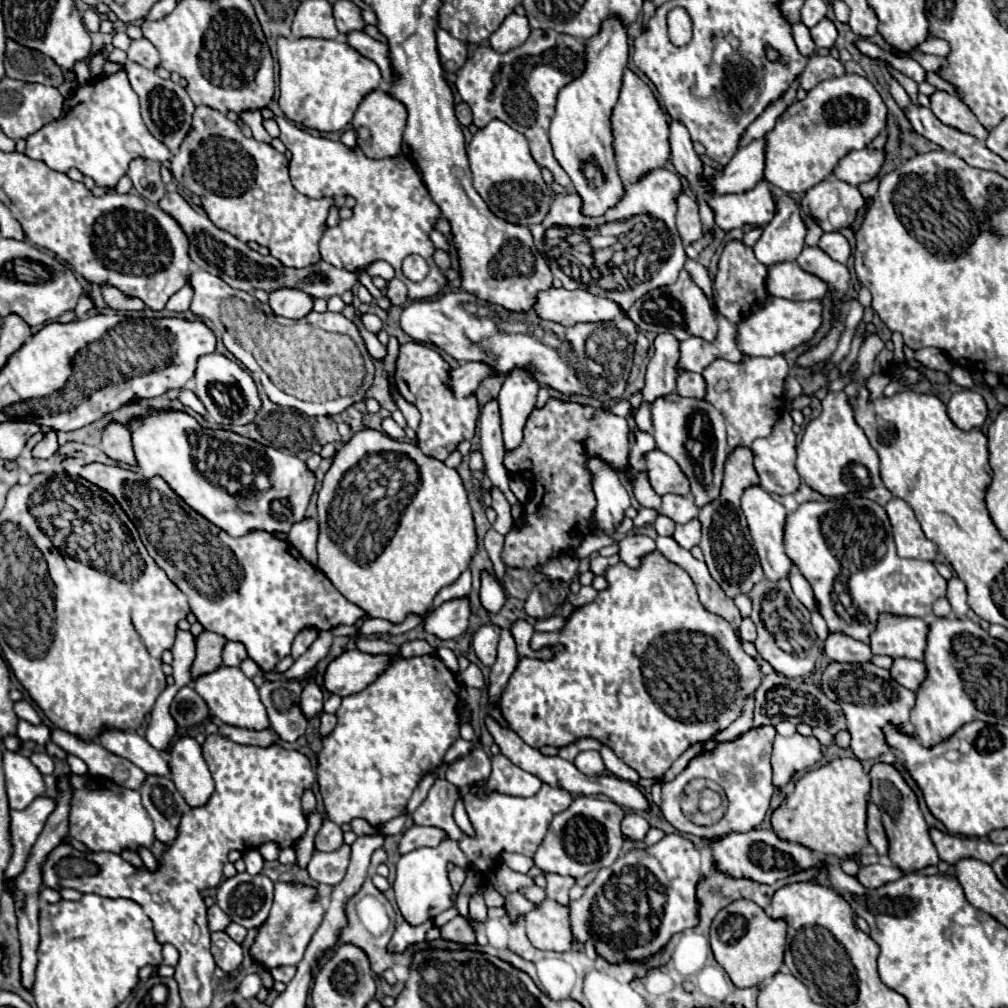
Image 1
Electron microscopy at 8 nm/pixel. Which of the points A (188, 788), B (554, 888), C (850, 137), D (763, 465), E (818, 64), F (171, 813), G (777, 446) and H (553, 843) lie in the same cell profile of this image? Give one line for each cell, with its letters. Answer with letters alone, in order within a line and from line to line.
A
B
C
D G
E
F
H

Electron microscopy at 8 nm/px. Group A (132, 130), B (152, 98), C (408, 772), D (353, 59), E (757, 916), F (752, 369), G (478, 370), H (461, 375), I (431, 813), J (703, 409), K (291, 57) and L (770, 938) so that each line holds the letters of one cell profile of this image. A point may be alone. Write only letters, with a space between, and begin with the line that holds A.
A
B
C
D K
E L
F
G H
I
J

